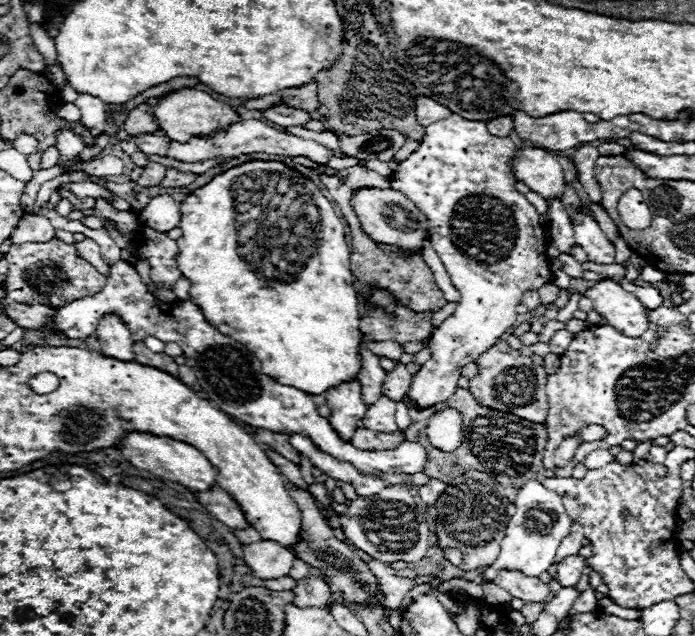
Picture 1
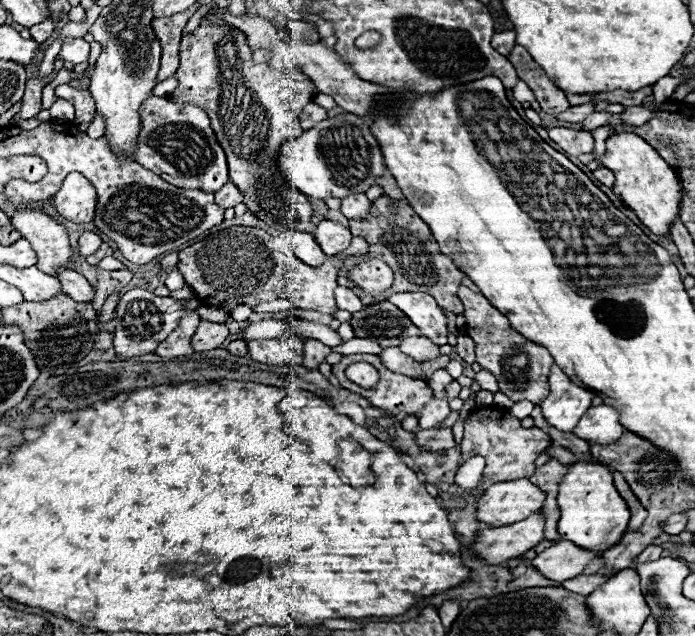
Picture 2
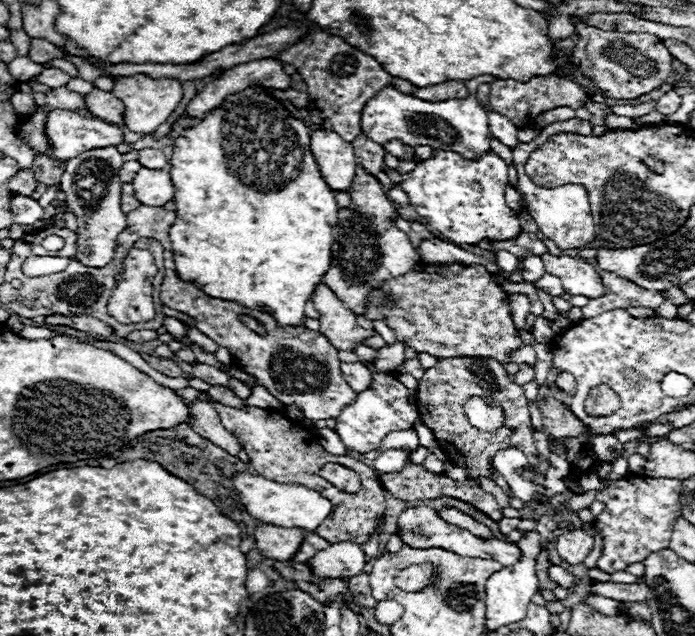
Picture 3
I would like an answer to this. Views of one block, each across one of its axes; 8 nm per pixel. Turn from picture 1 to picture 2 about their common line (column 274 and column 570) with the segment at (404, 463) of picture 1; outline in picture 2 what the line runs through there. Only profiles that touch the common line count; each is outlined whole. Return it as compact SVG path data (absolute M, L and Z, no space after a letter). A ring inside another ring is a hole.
M556 364L550 372L550 396L540 404L544 418L560 432L572 432L580 416L590 408L594 394L576 386Z

